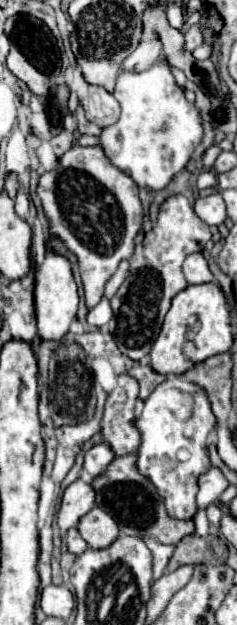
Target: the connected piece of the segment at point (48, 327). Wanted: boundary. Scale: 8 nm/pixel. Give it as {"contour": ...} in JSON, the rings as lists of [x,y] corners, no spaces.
{"contour":[[[47,249],[41,269],[35,277],[33,295],[35,295],[39,337],[61,341],[65,337],[65,333],[69,331],[69,325],[71,325],[73,317],[77,315],[77,305],[79,305],[79,295],[77,295],[77,285],[75,285],[73,271],[71,271],[71,261],[63,255],[59,255],[55,249]]]}

